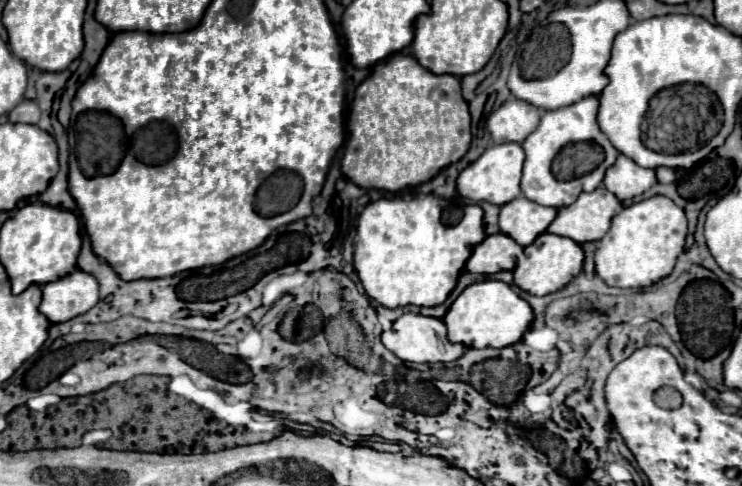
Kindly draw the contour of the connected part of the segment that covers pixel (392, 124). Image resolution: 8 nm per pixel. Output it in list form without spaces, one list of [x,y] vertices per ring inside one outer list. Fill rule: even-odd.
[[[396,53],[380,63],[368,79],[364,79],[352,101],[348,143],[342,157],[342,173],[358,187],[374,187],[384,191],[400,191],[432,179],[440,169],[456,163],[470,147],[470,113],[468,103],[460,93],[460,79],[454,75],[434,75],[412,55]]]

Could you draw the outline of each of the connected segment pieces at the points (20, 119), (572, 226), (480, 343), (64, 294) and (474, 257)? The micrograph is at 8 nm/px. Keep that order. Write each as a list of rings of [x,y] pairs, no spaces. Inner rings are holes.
[[[24,99],[22,105],[16,105],[10,113],[8,113],[8,121],[12,123],[36,123],[40,119],[40,107],[36,105],[36,101]]]
[[[606,187],[582,193],[572,205],[558,209],[556,219],[548,231],[554,235],[570,237],[576,243],[600,241],[610,229],[612,217],[622,209],[622,203]]]
[[[494,279],[468,285],[444,315],[448,327],[448,339],[452,343],[462,343],[466,347],[506,347],[522,339],[524,331],[532,323],[532,307],[520,299],[510,285]]]
[[[74,269],[66,277],[42,285],[40,311],[50,323],[62,323],[86,313],[98,303],[98,281],[82,269]]]
[[[504,233],[488,235],[482,243],[474,247],[474,253],[466,261],[466,271],[492,275],[498,271],[512,271],[518,255],[522,255],[522,247]]]

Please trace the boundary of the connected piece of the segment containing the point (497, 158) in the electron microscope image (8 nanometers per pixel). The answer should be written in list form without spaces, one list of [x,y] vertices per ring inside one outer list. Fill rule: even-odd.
[[[502,143],[490,145],[474,163],[470,163],[458,175],[458,193],[472,201],[488,201],[494,205],[504,205],[520,195],[520,177],[524,165],[524,151],[520,143]]]

